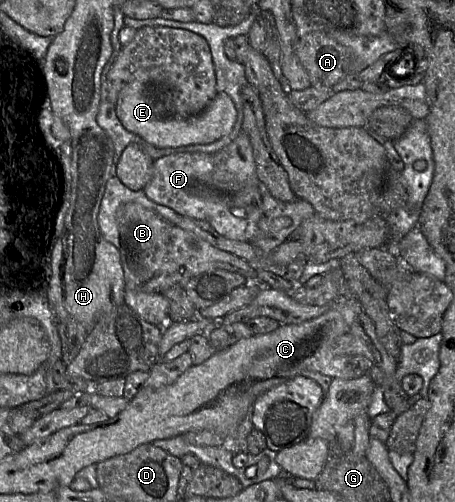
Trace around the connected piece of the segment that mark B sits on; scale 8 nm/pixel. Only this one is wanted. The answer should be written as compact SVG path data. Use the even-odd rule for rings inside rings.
M127 202L117 212L120 234L120 256L125 290L162 294L173 286L183 286L191 278L213 270L226 270L243 275L249 283L261 283L257 270L245 259L220 250L159 216L137 202Z

